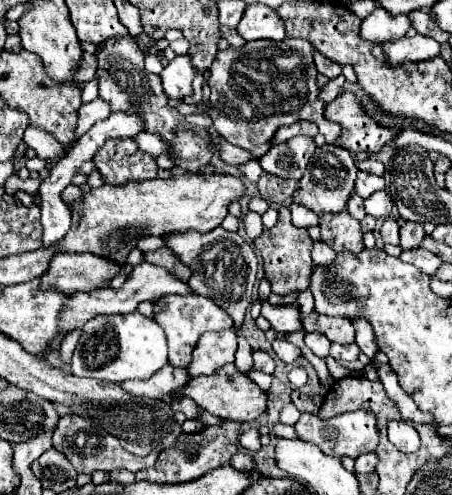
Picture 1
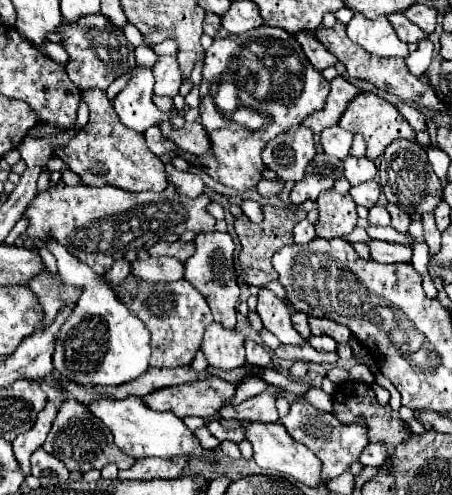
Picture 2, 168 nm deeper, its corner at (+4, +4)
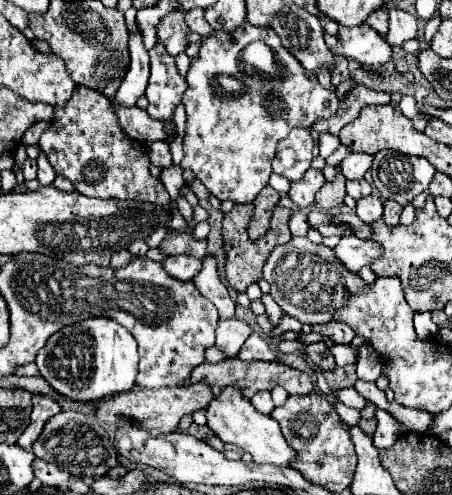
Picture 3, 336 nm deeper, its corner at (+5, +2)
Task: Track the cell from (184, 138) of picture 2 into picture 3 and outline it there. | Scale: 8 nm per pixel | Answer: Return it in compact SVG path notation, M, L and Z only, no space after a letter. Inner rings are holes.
M116 98L110 100L112 102L112 108L118 116L118 122L120 122L120 128L130 136L130 138L136 138L144 144L152 144L156 140L164 140L164 126L162 122L156 122L154 118L148 118L148 112L146 110L140 110L138 106L120 106L116 102Z

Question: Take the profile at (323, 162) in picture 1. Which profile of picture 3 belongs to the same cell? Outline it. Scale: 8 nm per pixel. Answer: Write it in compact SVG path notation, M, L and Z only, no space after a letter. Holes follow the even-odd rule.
M310 168L300 182L292 182L288 194L290 194L290 198L292 198L292 202L294 202L296 206L300 206L300 208L310 208L310 206L314 204L314 194L320 190L320 186L322 186L324 182L326 182L326 180L324 180L322 172Z

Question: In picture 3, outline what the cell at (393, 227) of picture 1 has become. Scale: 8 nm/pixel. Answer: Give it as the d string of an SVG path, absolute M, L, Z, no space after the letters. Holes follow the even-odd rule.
M376 194L356 200L356 214L362 222L374 222L382 218L382 200Z

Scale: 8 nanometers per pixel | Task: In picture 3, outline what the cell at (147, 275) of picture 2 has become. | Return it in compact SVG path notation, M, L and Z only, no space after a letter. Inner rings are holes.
M168 256L168 258L162 262L162 266L164 266L164 270L166 270L172 278L192 280L194 274L200 272L202 260L196 258L196 256Z

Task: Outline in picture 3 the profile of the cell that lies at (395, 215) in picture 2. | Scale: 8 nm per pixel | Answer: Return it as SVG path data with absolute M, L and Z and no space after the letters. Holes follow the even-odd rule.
M388 200L388 202L384 202L384 216L382 218L388 226L396 226L400 220L400 212L402 212L402 206L398 202Z

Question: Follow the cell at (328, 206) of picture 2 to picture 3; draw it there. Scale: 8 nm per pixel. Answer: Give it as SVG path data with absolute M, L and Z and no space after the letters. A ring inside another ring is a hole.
M342 172L336 174L334 182L324 182L324 186L316 192L316 204L318 204L322 210L326 210L326 212L332 212L332 210L340 208L340 206L344 204L342 198L346 196L344 182L346 182L346 178L344 178Z

